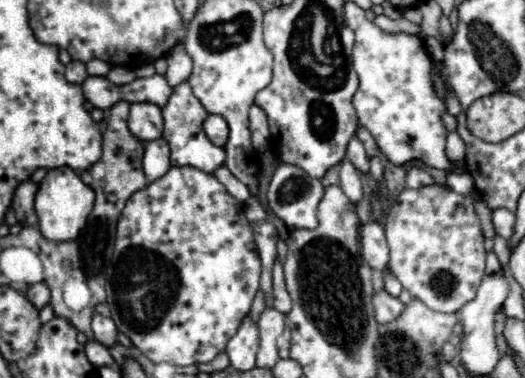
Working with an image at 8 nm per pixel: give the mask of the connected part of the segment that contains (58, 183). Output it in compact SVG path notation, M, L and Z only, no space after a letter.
M70 168L48 170L36 194L36 214L40 222L40 232L44 234L44 238L54 242L76 240L86 224L88 214L92 212L92 206L94 206L94 190L86 186L74 170Z

